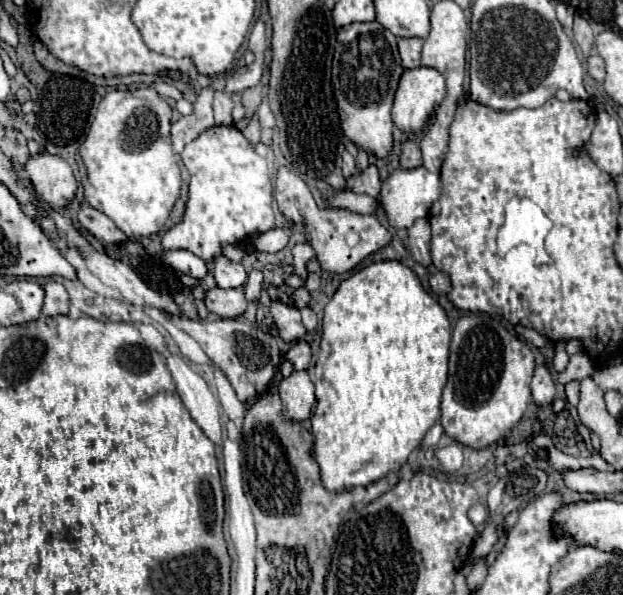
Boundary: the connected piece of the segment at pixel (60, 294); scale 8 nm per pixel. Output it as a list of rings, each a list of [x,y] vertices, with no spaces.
[[[47,282],[47,284],[43,284],[43,288],[45,288],[43,314],[47,314],[47,316],[67,314],[69,312],[69,294],[67,294],[67,290],[57,282]]]

